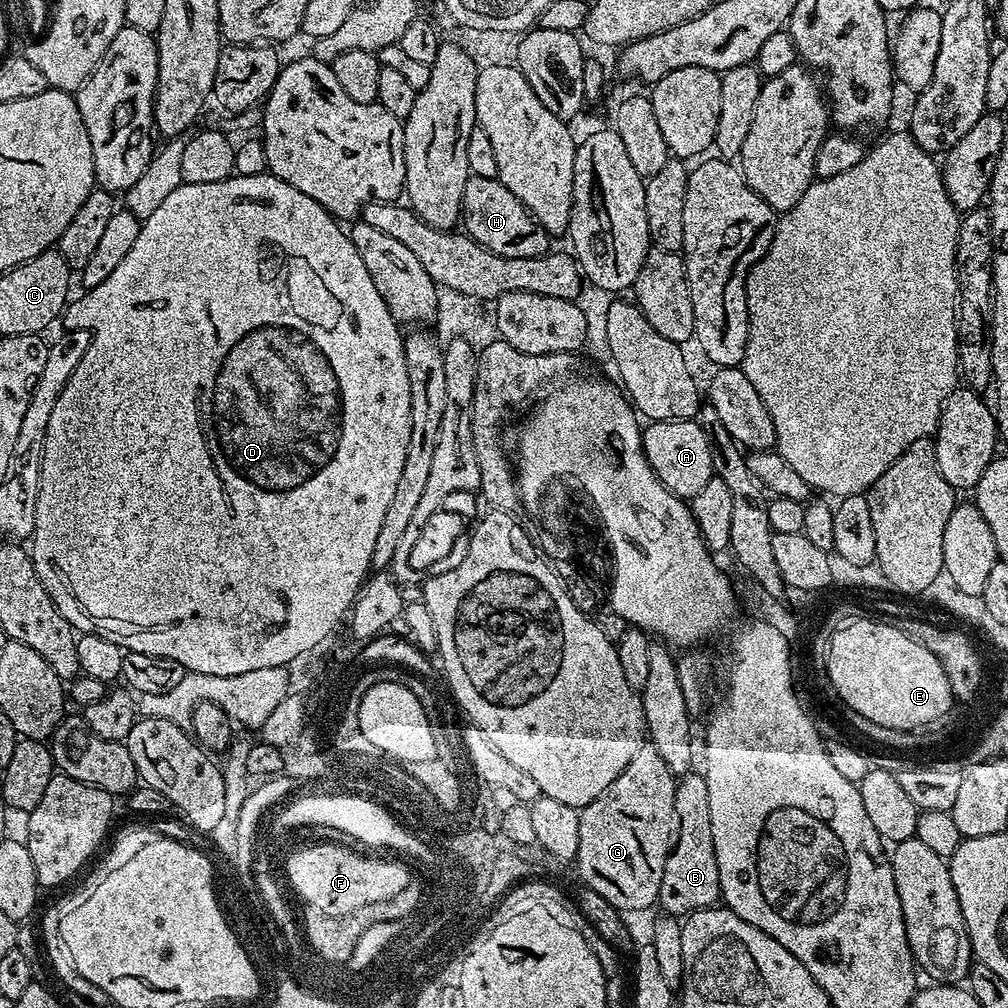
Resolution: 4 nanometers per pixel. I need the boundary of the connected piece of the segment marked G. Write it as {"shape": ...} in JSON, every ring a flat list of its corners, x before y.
{"shape":[[645,742,640,745,638,754,634,754,634,758,630,758,630,762,626,766,626,770,622,770,622,774,618,774,618,778,614,778,614,782,610,782,610,786,606,786,606,790,602,794,598,794,598,798,594,798,594,802,590,802,584,808,579,809,578,818,578,842,574,866,580,871,580,876,584,879,585,884,594,890,600,897,604,898,610,905,616,907,617,911,626,910,642,910,652,908,659,899,660,888,662,882,662,870,664,863,668,857,668,849,674,843,674,794,676,793,677,777,672,775,662,758,658,758,658,752,654,750,651,742]]}

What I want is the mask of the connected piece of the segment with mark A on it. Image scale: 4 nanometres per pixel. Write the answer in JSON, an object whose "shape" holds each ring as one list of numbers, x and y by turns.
{"shape":[[695,419,658,420,649,423,643,429,642,435,644,437,644,453,654,470,654,474,675,496,690,498,694,494,698,494,698,490,702,490,702,486,706,486,706,482,710,482,710,478,714,475,712,470,712,442,708,438,703,423,697,422]]}

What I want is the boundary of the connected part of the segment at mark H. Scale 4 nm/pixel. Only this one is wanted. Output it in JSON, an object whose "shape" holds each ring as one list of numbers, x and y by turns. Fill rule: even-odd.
{"shape":[[469,175,462,194,460,211,462,213,462,228,466,235,486,250,490,250,494,254,502,254,502,258,534,258,543,256,545,252,549,251,549,233,537,225,528,211,518,202,518,198,514,198,514,194,510,194,510,190,506,190,506,186,499,178,491,180]]}

